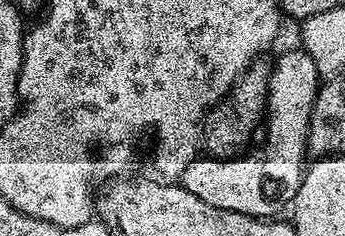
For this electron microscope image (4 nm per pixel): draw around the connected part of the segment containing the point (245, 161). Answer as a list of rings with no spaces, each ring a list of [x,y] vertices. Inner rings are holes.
[[[296,48],[291,54],[291,86],[295,89],[295,130],[269,131],[263,138],[263,147],[259,150],[260,158],[251,153],[230,160],[200,156],[189,164],[189,168],[185,168],[181,184],[186,190],[193,192],[193,196],[201,196],[205,204],[213,204],[213,208],[268,220],[282,215],[279,213],[294,203],[305,173],[305,163],[309,158],[307,129],[320,85],[317,64],[304,49]]]

